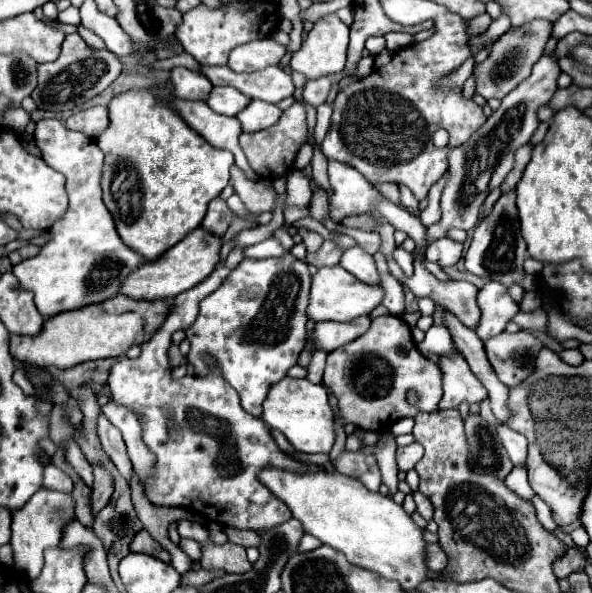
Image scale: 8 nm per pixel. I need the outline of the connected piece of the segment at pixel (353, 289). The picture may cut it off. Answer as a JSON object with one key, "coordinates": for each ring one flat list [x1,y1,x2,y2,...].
{"coordinates":[[321,267,311,281,311,293,309,293,309,305,307,305,307,317,311,321,351,321,361,315,369,315,383,299,383,287,369,287,365,283,357,283,349,271,343,267]]}

